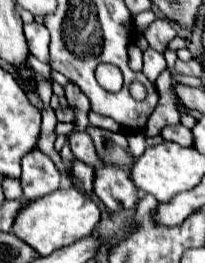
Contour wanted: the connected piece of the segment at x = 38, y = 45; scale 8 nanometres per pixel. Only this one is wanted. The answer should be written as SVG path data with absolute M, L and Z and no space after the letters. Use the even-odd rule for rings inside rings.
M24 23L24 37L28 41L28 49L34 57L38 57L42 63L46 63L48 59L48 43L50 43L50 35L48 29L42 23Z

